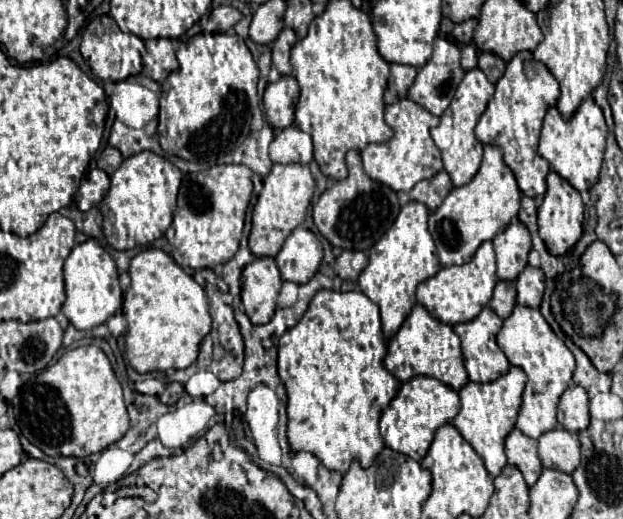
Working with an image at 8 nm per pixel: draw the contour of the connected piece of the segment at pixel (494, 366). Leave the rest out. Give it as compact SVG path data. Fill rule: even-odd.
M485 307L475 319L471 319L467 323L459 323L459 325L453 327L453 331L461 339L463 359L465 359L465 367L467 367L467 373L469 373L471 381L475 381L475 383L491 383L491 381L499 379L501 375L505 375L505 371L509 371L511 363L507 361L505 353L499 349L499 345L495 341L501 327L503 327L503 321L489 307Z

